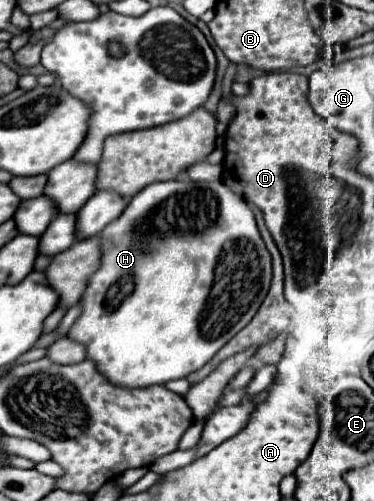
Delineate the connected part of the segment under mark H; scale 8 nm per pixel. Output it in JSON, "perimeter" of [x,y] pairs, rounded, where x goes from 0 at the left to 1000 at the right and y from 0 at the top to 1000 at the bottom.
{"perimeter":[[[460,359],[460,363],[412,363],[374,379],[332,415],[321,435],[294,443],[278,463],[267,467],[267,535],[241,551],[235,571],[214,595],[219,623],[198,651],[182,663],[182,675],[209,679],[230,691],[230,719],[251,719],[257,735],[273,750],[289,754],[289,762],[342,774],[396,774],[412,766],[444,766],[455,758],[497,754],[503,747],[535,739],[556,719],[572,715],[572,707],[615,679],[626,675],[690,623],[706,591],[717,587],[722,559],[727,559],[727,519],[722,507],[695,475],[695,463],[684,455],[684,439],[663,407],[636,395],[636,387],[604,379],[594,363],[513,363],[513,359]]]}

